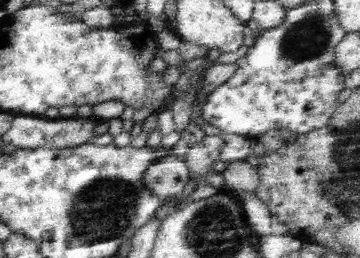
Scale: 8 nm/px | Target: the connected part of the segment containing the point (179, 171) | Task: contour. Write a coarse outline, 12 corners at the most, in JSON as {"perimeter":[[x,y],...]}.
{"perimeter":[[167,155],[147,167],[143,187],[161,199],[189,181],[183,157]]}

